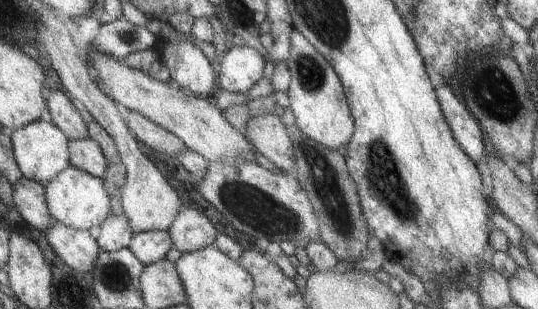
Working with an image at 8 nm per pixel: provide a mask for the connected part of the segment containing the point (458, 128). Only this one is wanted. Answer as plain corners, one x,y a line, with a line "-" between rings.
439,85
436,96
457,143
475,163
480,162
489,147
481,126
449,85

